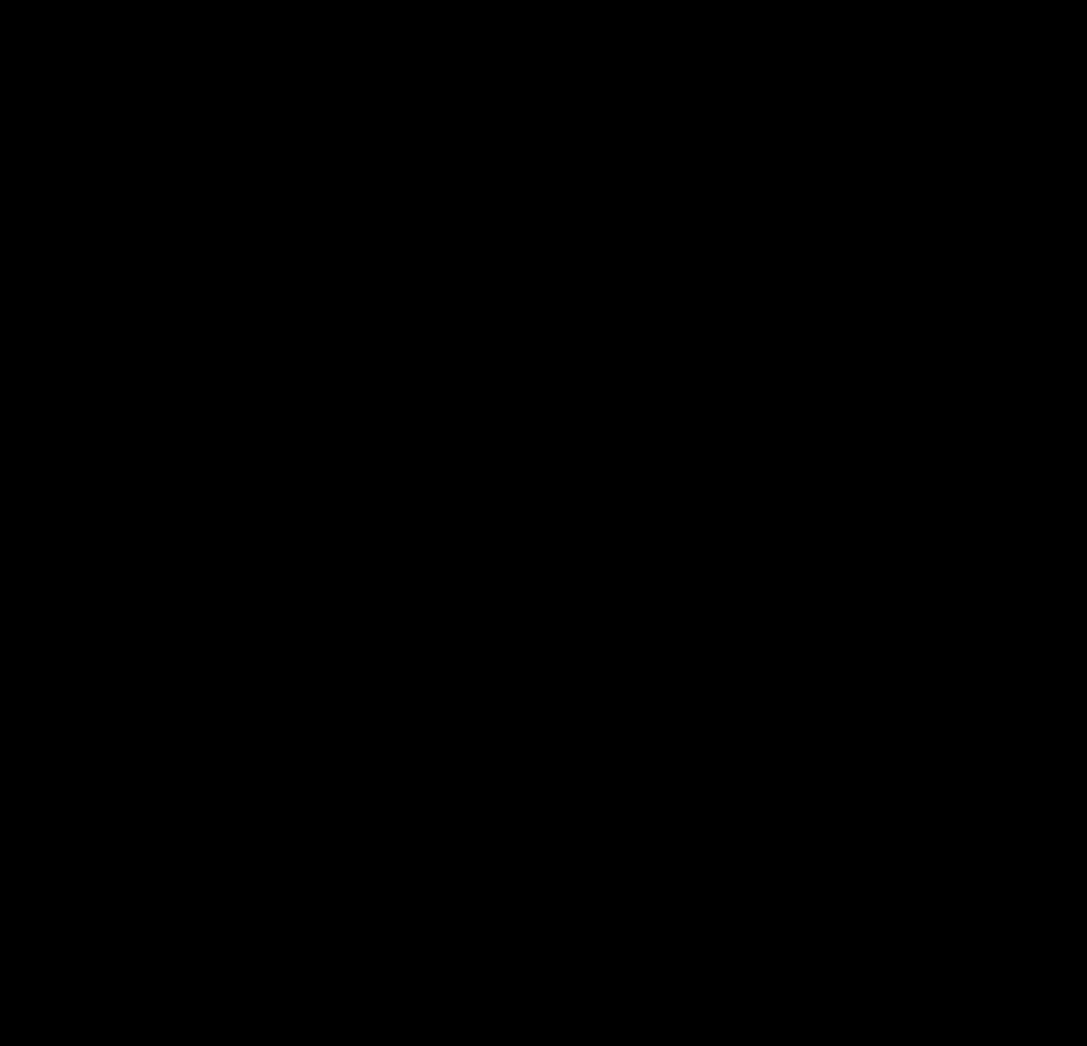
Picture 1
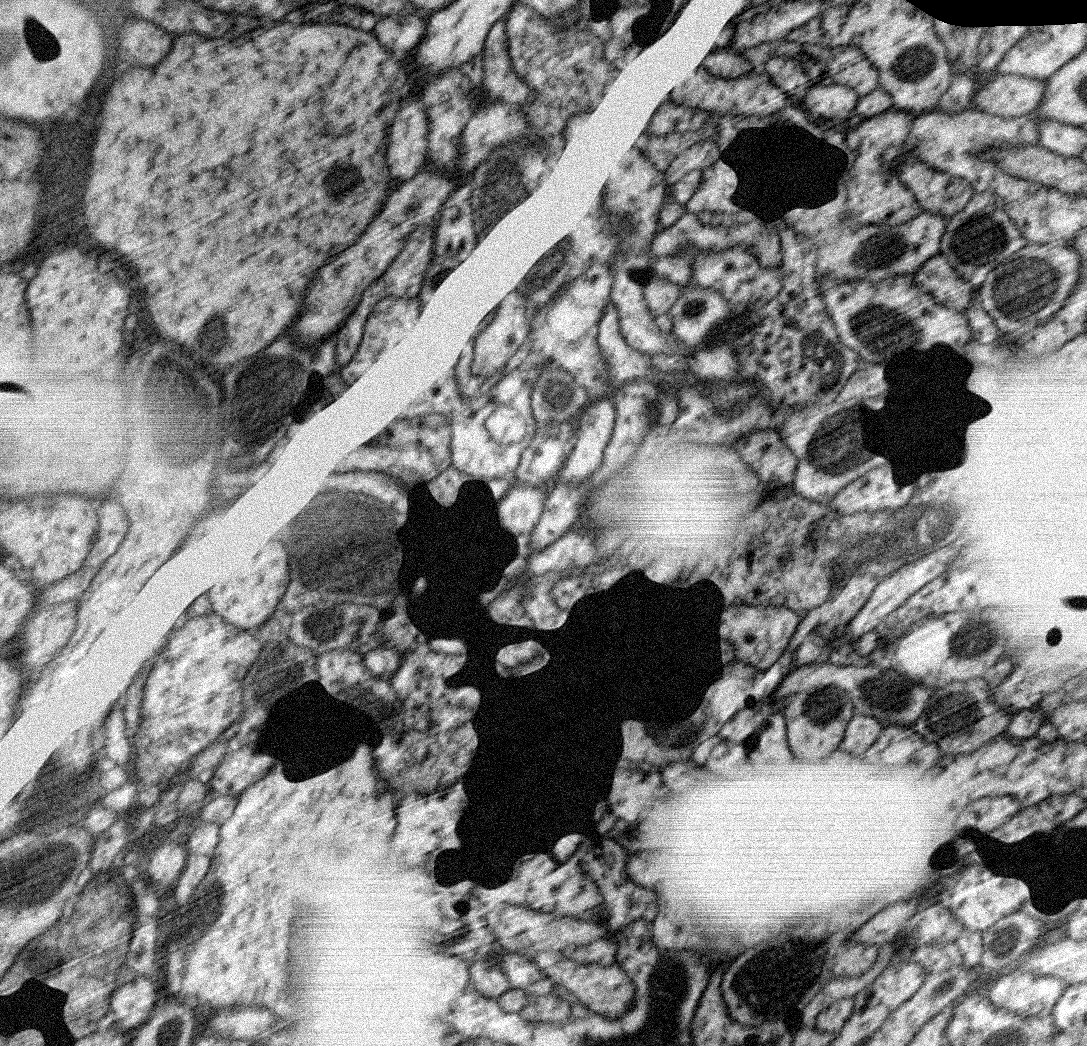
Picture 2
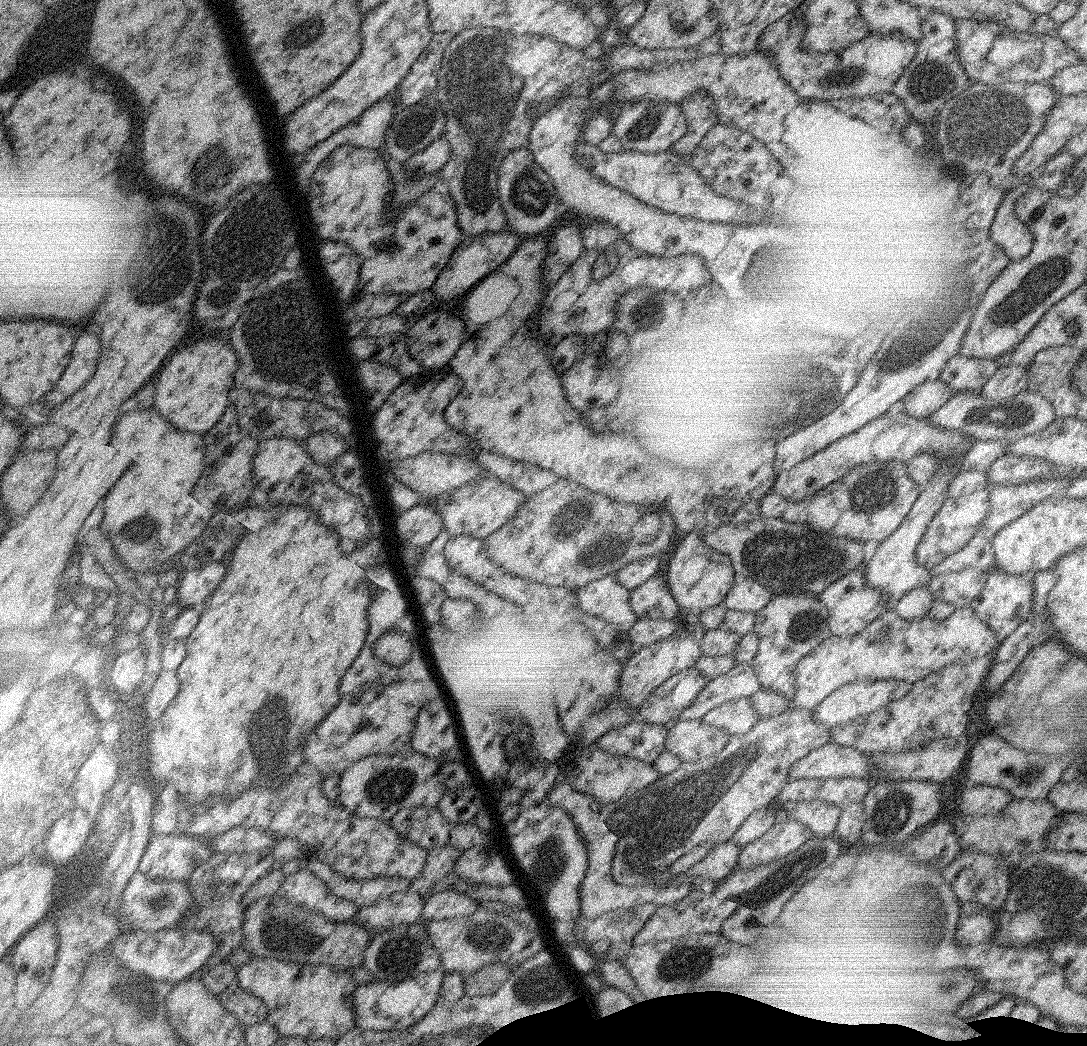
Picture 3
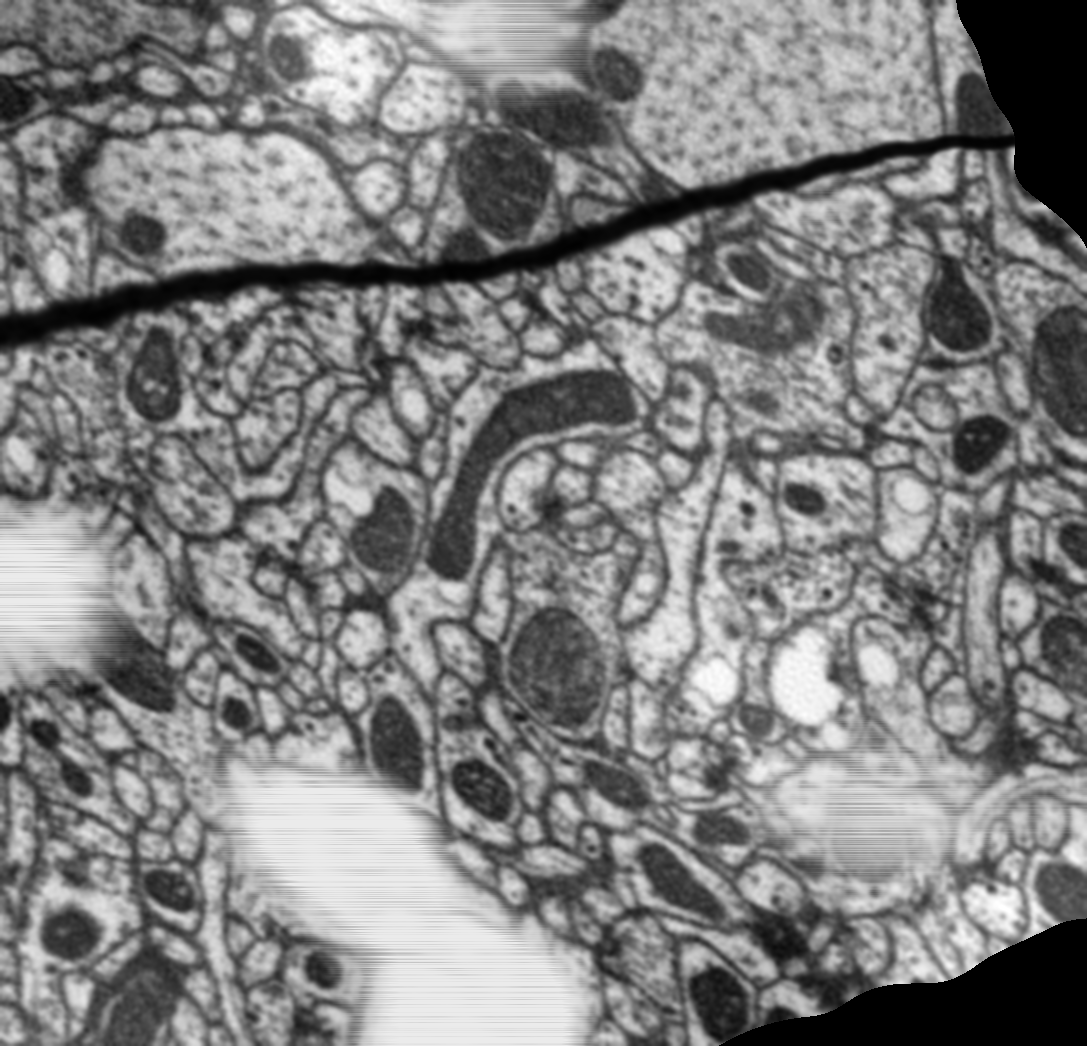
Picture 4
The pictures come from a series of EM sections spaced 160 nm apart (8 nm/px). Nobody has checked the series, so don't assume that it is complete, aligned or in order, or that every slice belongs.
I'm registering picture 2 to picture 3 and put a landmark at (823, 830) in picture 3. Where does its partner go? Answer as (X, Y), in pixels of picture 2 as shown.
(942, 963)

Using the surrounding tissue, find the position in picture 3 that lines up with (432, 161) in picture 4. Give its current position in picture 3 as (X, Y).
(254, 394)

